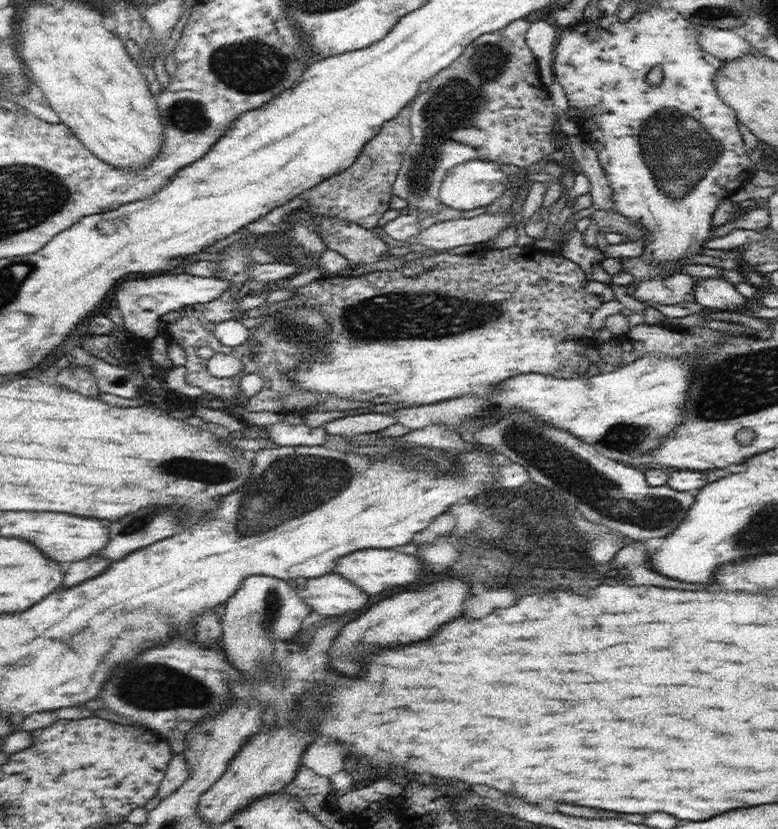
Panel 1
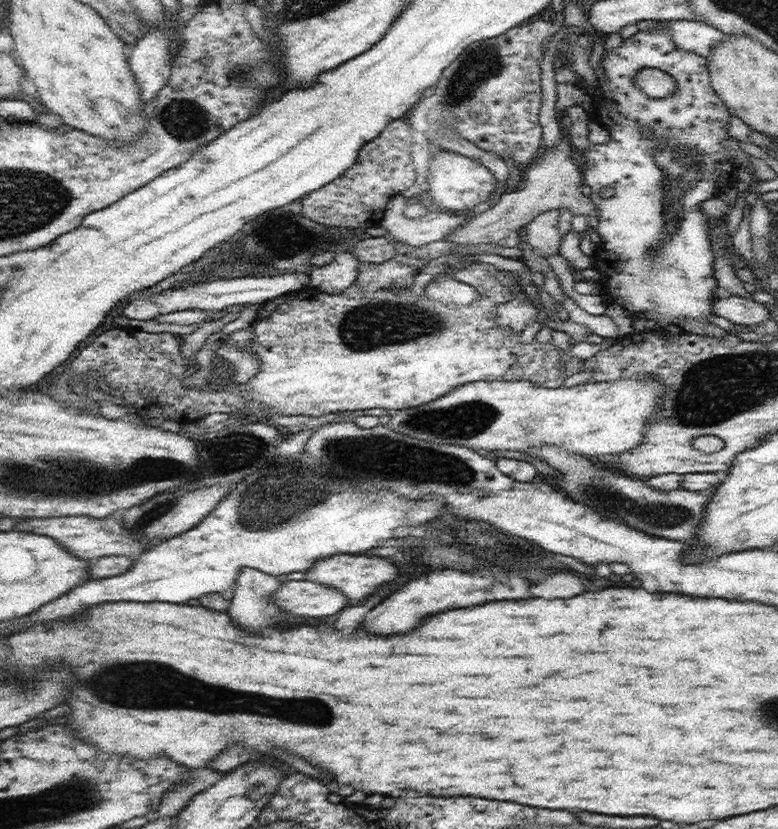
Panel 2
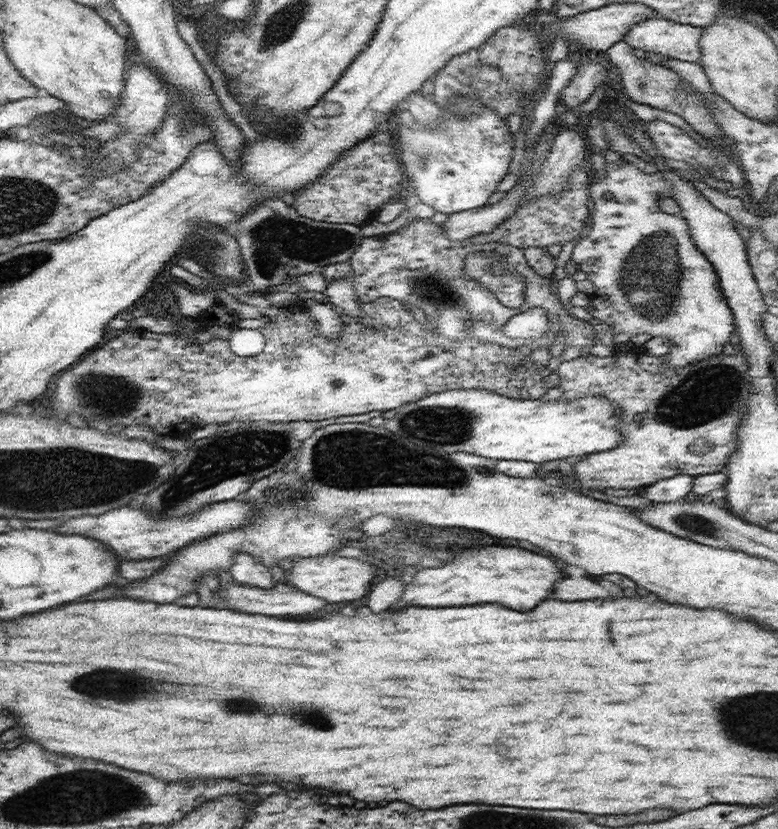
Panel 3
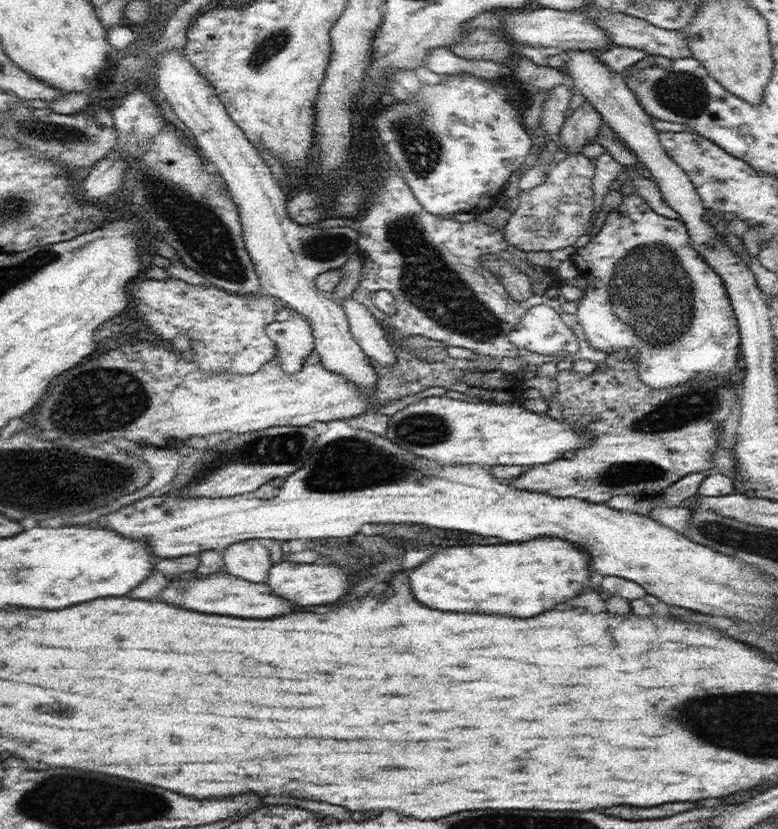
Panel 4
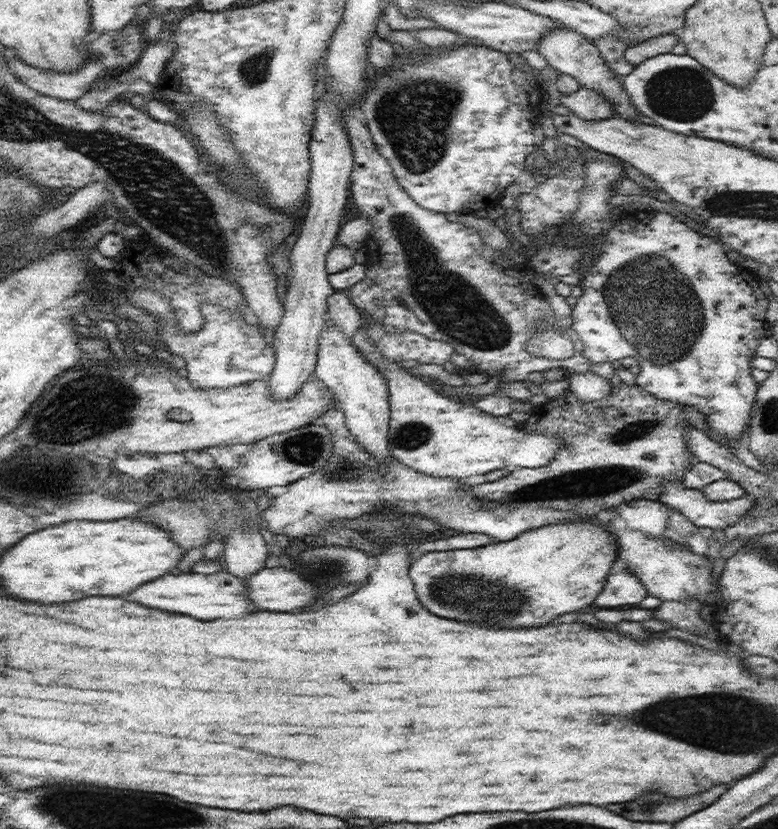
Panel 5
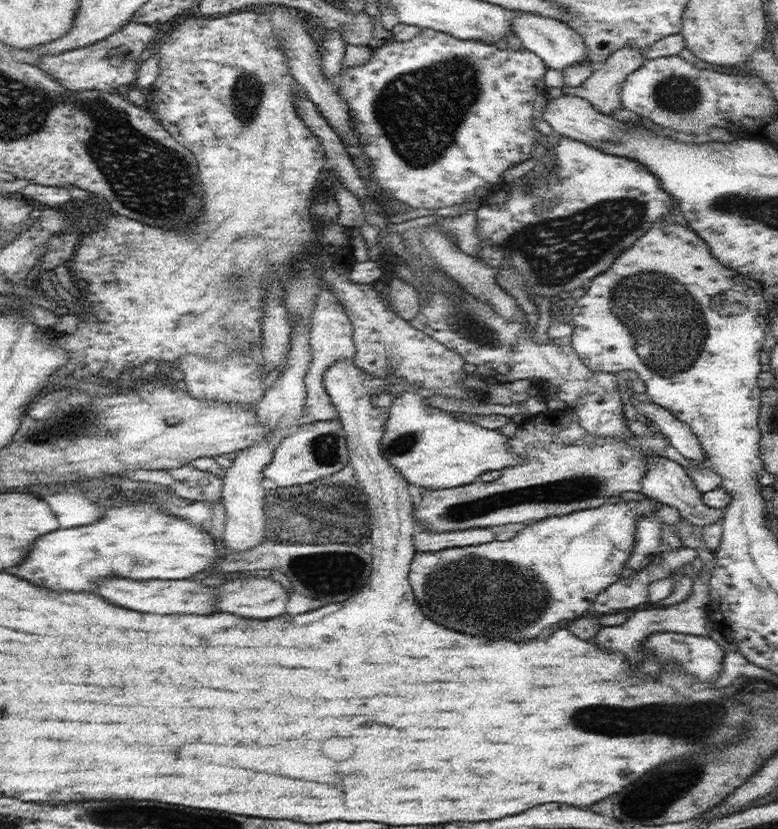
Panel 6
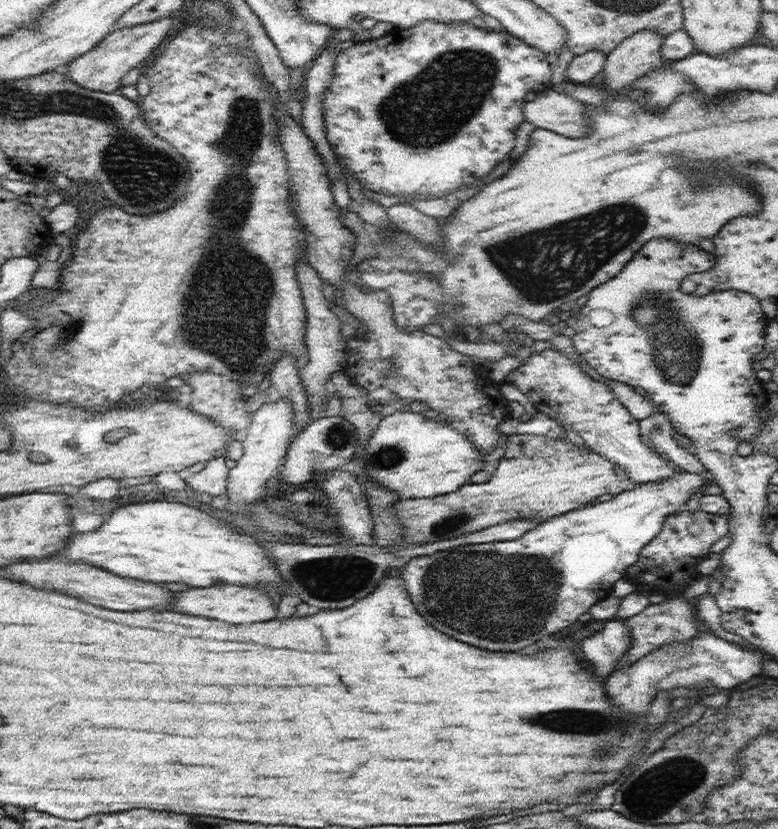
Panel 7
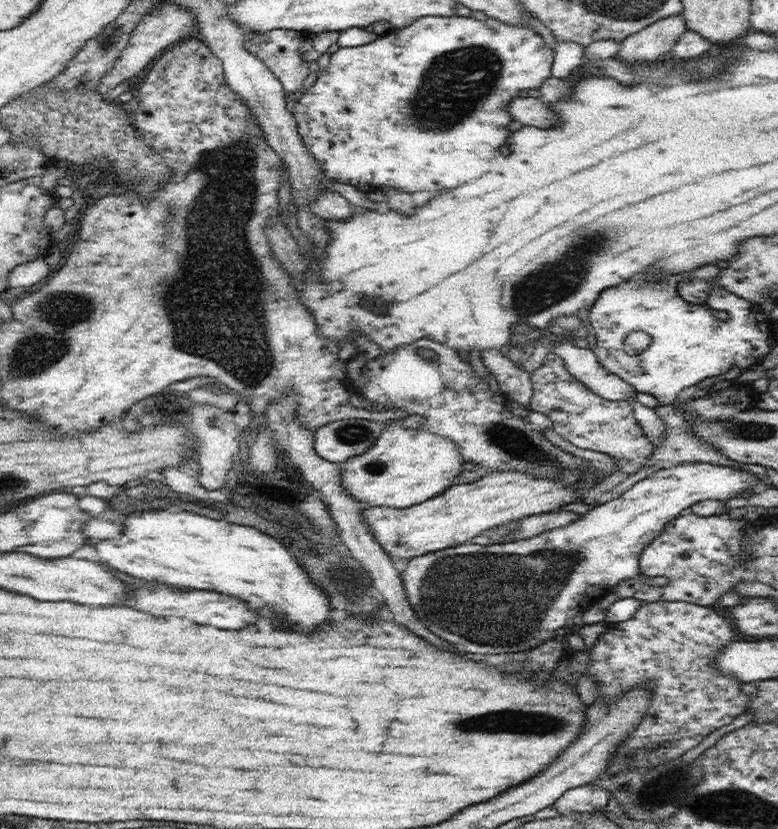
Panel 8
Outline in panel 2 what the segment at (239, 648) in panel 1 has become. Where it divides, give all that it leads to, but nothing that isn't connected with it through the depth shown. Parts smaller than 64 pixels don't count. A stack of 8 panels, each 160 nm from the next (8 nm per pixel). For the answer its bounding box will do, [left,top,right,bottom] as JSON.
[228,567,288,632]

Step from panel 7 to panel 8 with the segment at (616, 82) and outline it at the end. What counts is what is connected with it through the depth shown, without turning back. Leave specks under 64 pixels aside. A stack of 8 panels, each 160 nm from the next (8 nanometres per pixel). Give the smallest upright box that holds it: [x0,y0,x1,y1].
[620,13,687,66]

